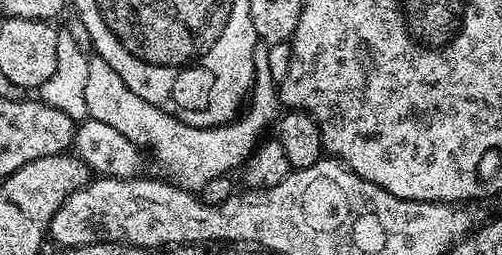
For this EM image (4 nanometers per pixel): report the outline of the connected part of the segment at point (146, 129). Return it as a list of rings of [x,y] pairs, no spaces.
[[[256,40],[253,53],[255,78],[249,93],[249,100],[244,111],[223,125],[213,128],[196,128],[169,116],[163,109],[153,107],[151,103],[141,99],[125,87],[113,67],[97,55],[89,59],[87,80],[85,82],[85,103],[88,116],[107,123],[125,135],[130,142],[142,149],[151,151],[154,159],[169,173],[174,184],[194,193],[201,189],[211,179],[226,175],[235,170],[254,152],[258,142],[257,136],[265,127],[276,120],[276,107],[279,107],[277,82],[272,79],[269,70],[269,45]]]

